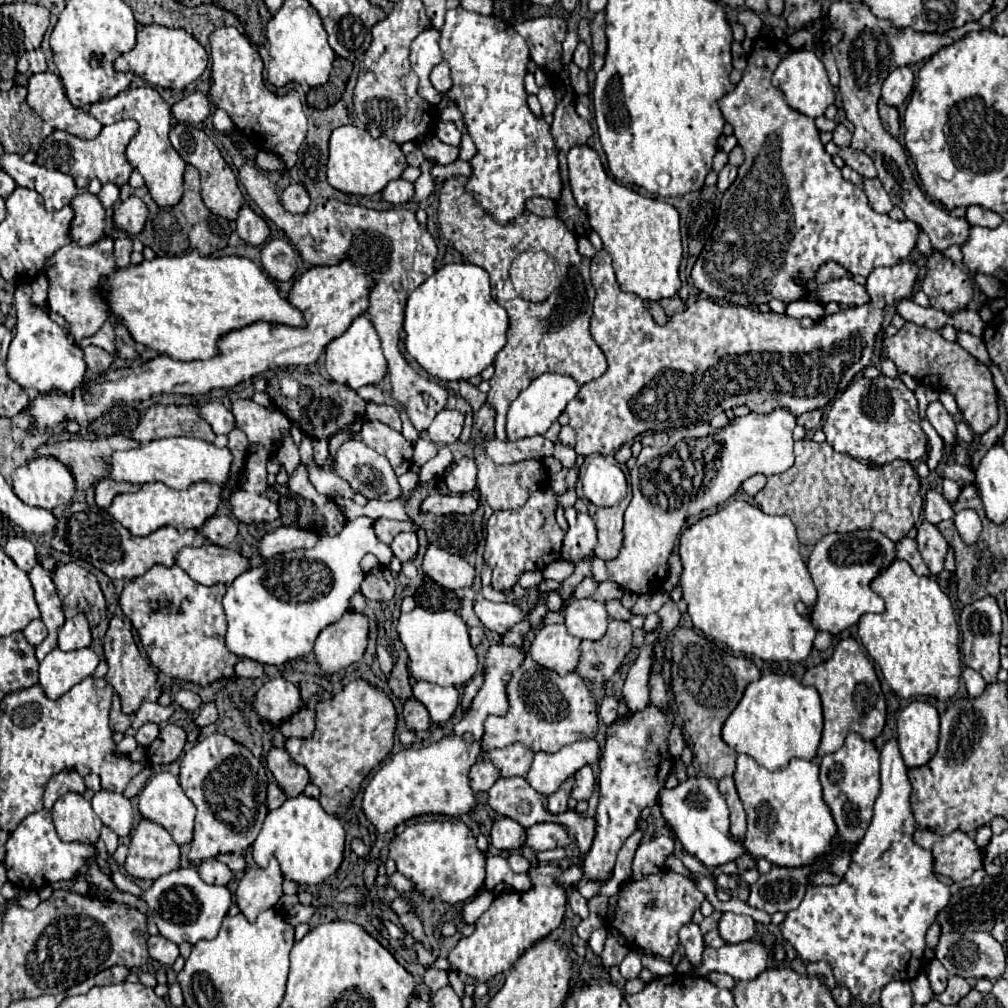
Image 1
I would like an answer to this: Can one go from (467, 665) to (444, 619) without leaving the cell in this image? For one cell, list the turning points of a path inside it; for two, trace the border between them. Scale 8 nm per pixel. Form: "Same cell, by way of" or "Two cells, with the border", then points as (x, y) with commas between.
Same cell, by way of (449, 654)

